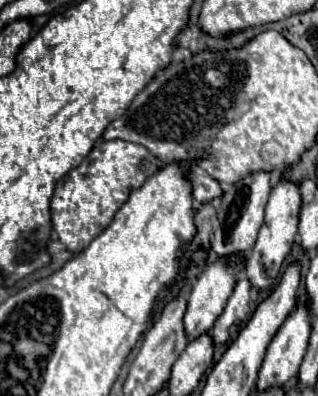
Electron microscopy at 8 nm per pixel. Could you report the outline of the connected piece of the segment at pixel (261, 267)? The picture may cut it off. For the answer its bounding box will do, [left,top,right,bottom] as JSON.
[245,180,301,288]

